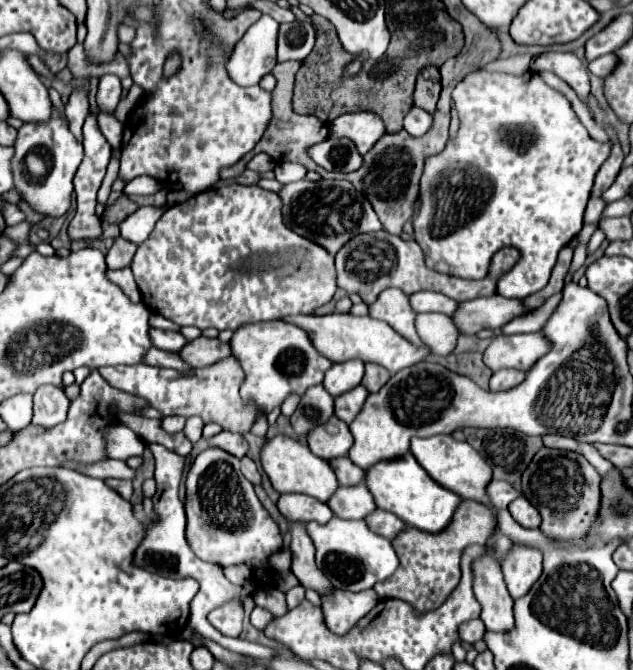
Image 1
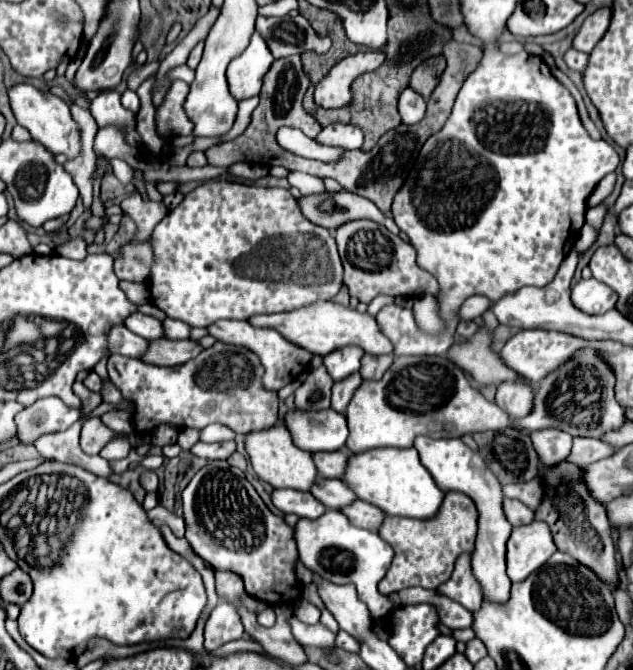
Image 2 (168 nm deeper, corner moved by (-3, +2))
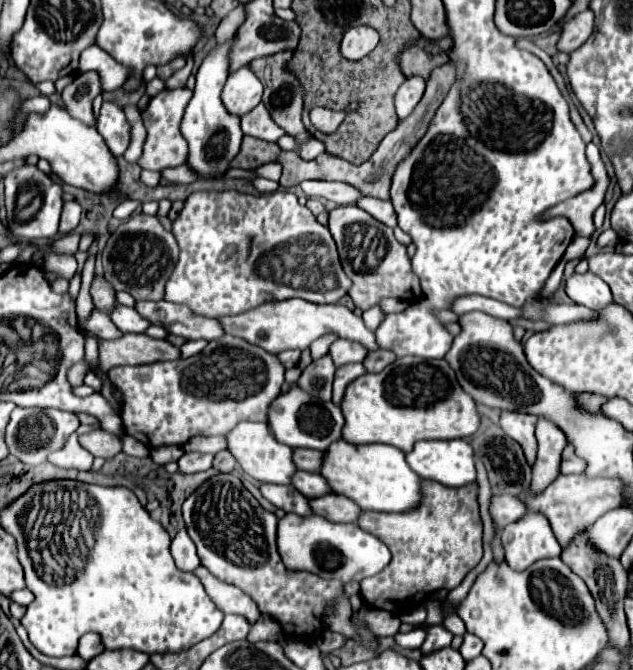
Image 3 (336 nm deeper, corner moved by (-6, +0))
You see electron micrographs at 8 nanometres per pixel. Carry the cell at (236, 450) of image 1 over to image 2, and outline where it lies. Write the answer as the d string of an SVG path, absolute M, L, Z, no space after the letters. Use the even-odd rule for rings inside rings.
M221 441L221 443L195 443L191 453L205 457L205 459L227 459L231 453L237 451L237 443L235 441Z

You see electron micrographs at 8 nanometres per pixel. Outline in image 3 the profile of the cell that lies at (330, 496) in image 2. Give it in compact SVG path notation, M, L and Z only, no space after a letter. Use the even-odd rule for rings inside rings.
M296 471L292 477L292 487L296 487L304 497L314 499L320 495L330 493L328 483L318 475L318 473L306 473L306 471Z

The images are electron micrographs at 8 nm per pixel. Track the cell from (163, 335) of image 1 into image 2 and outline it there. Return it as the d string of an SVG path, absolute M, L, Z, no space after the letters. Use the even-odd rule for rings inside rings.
M133 313L133 315L125 321L125 327L127 327L129 331L141 335L141 337L147 339L147 341L153 341L153 339L161 339L161 337L165 337L163 323L157 321L155 317L143 315L143 313Z

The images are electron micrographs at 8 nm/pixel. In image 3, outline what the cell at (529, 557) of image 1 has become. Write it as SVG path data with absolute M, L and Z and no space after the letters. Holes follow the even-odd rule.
M528 511L522 519L506 525L500 539L506 561L516 571L524 571L538 559L558 557L562 553L562 547L558 545L552 527L542 513Z

